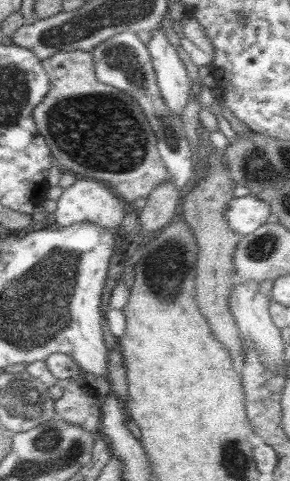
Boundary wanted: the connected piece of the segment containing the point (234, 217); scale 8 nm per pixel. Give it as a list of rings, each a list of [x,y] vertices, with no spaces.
[[[255,195],[233,197],[226,206],[224,215],[228,225],[242,236],[257,230],[267,223],[270,215],[270,204]]]

